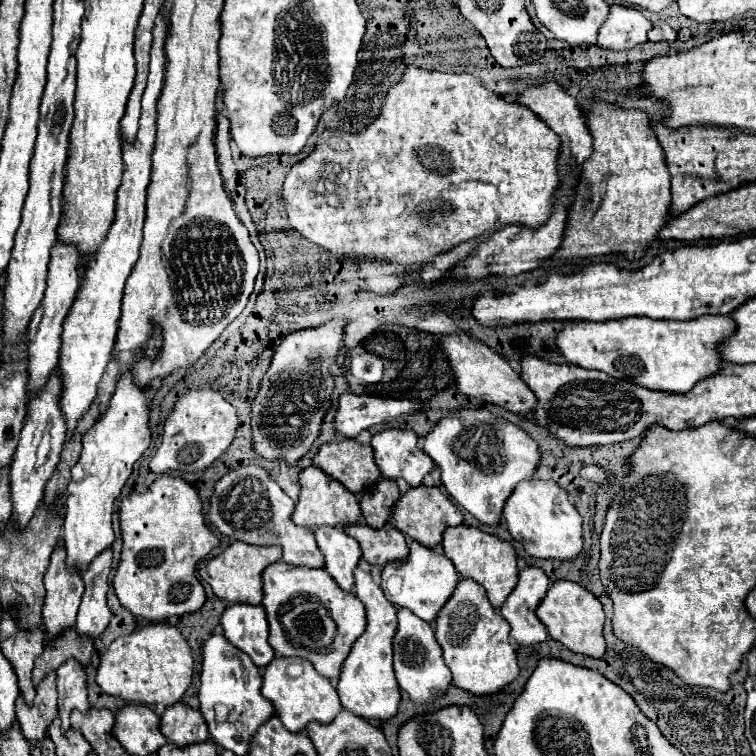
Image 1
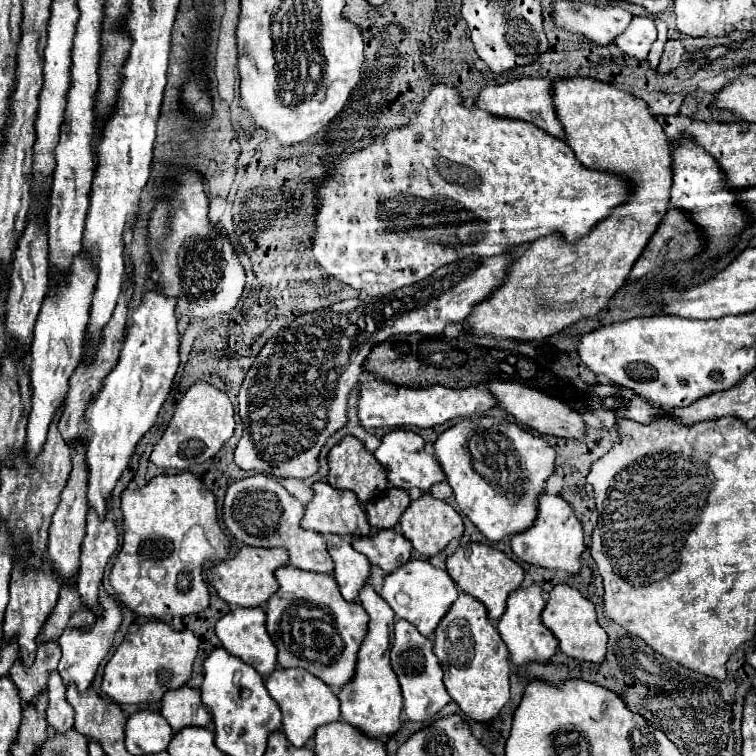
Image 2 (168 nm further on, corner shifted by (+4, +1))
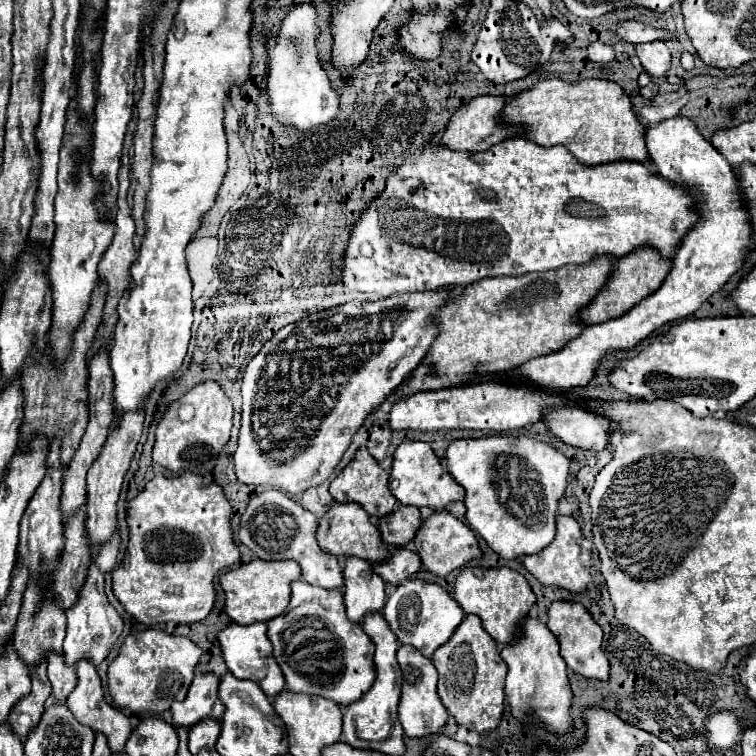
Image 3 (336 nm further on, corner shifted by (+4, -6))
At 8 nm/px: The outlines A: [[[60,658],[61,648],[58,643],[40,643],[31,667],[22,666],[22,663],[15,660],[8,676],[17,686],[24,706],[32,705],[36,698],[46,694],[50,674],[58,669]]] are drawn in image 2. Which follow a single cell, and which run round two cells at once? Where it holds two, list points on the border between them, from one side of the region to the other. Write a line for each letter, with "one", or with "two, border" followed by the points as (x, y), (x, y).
A: one

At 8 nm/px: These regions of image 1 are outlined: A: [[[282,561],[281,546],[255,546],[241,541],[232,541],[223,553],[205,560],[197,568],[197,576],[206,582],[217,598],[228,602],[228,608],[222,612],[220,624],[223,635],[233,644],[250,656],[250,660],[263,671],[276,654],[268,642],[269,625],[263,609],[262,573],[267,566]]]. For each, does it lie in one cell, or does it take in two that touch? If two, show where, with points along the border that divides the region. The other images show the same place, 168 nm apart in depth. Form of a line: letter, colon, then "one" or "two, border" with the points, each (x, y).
A: two, border (229, 604), (243, 602), (261, 605)

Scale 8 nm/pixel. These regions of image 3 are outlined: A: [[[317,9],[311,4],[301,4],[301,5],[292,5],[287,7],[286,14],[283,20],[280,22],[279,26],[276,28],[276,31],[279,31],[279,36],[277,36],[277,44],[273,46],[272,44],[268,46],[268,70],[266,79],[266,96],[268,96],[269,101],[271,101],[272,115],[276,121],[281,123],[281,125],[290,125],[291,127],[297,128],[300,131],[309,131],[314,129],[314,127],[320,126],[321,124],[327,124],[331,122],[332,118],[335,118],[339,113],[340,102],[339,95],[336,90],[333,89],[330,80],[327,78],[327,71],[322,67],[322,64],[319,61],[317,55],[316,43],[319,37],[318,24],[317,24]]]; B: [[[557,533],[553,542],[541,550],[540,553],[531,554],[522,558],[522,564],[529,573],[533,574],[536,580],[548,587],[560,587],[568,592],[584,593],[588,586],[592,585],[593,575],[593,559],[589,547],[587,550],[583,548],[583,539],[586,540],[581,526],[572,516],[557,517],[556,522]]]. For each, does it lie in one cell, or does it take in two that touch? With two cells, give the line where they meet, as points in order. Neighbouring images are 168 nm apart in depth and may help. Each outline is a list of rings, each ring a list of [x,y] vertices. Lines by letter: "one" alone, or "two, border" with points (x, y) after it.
A: one
B: one

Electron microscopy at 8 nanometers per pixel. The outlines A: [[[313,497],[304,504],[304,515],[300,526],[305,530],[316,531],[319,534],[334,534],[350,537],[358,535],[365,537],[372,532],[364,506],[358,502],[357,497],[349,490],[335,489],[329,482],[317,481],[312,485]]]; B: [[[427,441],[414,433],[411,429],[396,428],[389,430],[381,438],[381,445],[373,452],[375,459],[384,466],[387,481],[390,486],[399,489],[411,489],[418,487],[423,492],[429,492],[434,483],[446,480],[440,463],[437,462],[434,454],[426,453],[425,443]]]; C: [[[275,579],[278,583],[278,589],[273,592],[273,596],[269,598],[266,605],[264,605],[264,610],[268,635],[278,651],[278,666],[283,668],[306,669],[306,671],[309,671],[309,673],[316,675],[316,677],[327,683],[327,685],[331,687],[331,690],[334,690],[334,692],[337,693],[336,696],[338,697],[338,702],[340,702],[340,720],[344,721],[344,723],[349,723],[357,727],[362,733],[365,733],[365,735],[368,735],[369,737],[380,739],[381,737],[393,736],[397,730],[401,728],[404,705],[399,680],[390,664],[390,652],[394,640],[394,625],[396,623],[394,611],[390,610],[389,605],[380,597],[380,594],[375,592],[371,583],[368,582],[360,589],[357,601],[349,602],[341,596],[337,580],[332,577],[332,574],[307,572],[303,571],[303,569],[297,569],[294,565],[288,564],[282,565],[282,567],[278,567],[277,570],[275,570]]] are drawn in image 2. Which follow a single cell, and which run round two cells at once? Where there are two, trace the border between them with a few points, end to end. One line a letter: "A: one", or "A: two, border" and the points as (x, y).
A: one
B: one
C: two, border (357, 600), (368, 617), (367, 627), (356, 653), (352, 677), (337, 693)

